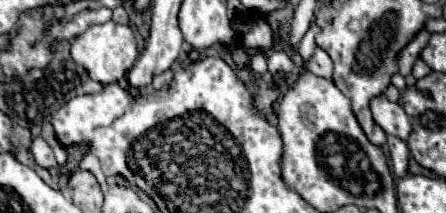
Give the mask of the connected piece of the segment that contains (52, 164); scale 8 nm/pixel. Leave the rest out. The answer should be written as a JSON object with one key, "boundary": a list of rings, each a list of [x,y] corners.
{"boundary":[[[40,136],[34,138],[34,142],[32,142],[32,156],[34,156],[38,166],[42,166],[42,168],[46,168],[50,172],[56,172],[60,168],[54,154],[52,154],[52,148]]]}

